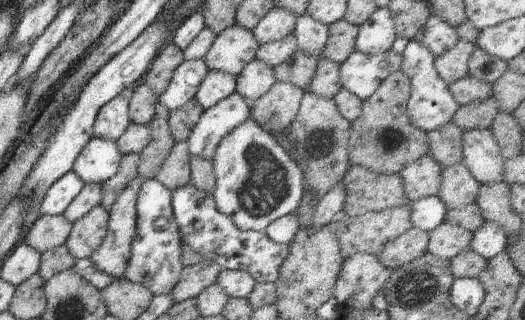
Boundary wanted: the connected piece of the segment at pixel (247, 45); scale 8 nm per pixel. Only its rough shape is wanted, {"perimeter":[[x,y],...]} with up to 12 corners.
{"perimeter":[[234,25],[216,36],[203,60],[237,77],[256,59],[251,31]]}

